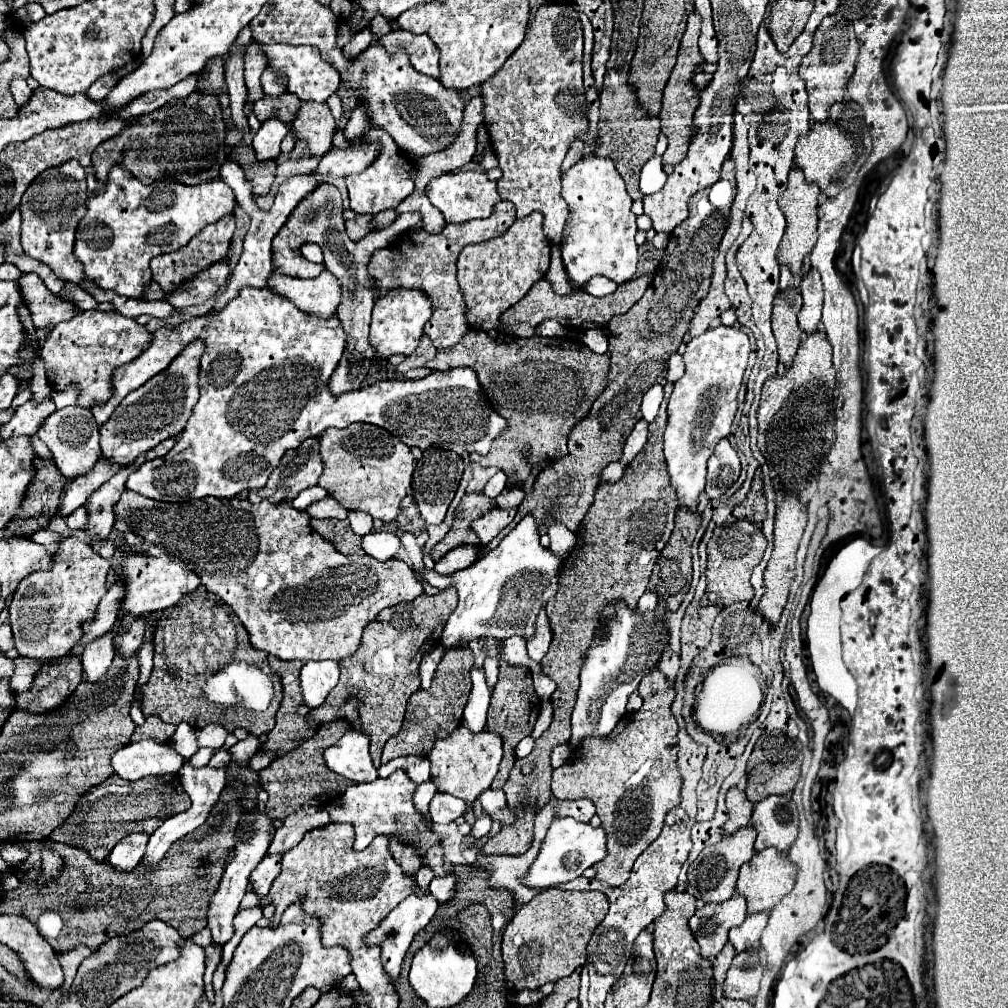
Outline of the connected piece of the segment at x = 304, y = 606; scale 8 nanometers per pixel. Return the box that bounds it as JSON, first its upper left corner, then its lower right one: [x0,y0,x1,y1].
[115,491,423,661]

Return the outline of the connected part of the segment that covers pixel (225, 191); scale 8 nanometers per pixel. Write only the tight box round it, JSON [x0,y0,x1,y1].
[75,171,235,299]

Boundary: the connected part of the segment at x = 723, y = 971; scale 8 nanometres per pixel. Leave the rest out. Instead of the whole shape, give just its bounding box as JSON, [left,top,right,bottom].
[713,943,735,985]

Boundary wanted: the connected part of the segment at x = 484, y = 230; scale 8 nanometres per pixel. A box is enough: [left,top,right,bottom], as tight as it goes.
[369,201,515,349]

